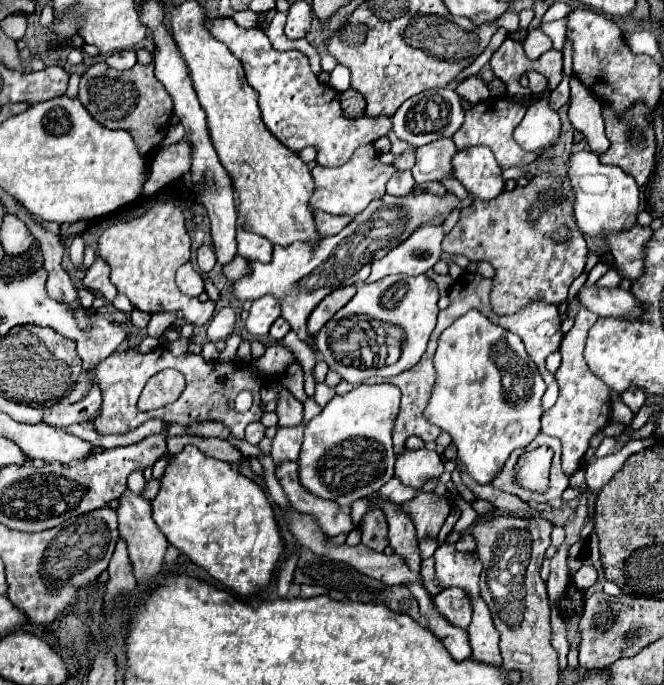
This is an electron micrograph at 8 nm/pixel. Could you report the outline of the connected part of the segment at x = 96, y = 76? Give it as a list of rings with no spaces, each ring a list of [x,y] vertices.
[[[98,62],[82,74],[78,100],[104,128],[132,132],[132,138],[142,156],[160,146],[172,118],[172,98],[156,80],[154,64],[136,64],[134,68],[120,72],[110,68],[106,62]]]

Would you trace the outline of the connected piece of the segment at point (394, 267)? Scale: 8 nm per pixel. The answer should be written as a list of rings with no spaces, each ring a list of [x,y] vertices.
[[[422,226],[406,242],[390,250],[382,260],[372,262],[372,274],[366,278],[368,284],[382,280],[390,274],[420,276],[428,272],[442,254],[442,226]]]

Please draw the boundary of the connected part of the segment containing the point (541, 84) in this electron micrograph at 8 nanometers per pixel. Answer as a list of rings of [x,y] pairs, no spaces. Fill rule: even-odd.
[[[528,70],[526,76],[528,76],[528,80],[530,80],[530,86],[532,86],[532,92],[534,92],[534,94],[540,94],[540,92],[548,90],[548,80],[544,80],[544,76],[540,76],[540,72]]]

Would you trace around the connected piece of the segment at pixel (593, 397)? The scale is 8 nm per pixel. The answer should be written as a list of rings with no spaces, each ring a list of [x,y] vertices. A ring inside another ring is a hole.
[[[582,308],[576,314],[574,326],[570,328],[570,332],[562,338],[562,346],[560,346],[562,364],[554,374],[560,388],[560,396],[558,396],[558,402],[550,410],[546,410],[542,420],[542,432],[548,436],[556,436],[562,442],[562,468],[568,476],[576,472],[576,468],[580,466],[580,460],[588,450],[590,438],[610,422],[608,386],[598,376],[592,374],[592,370],[584,364],[584,356],[582,356],[588,330],[592,328],[596,318],[598,318],[596,314]]]

